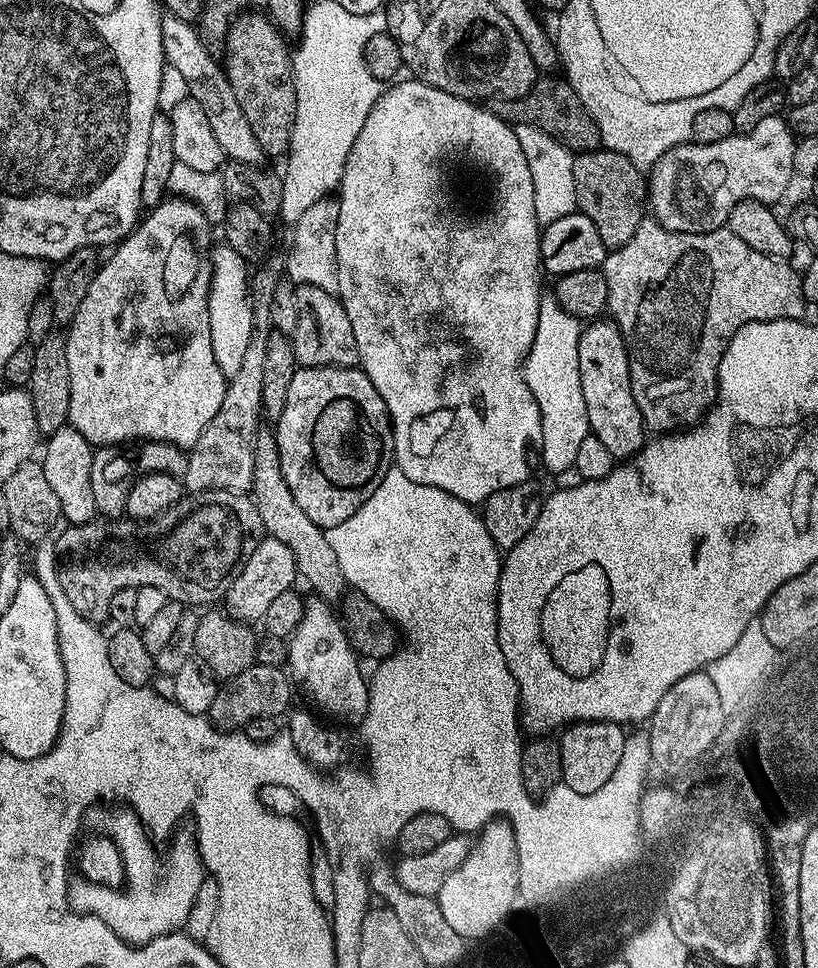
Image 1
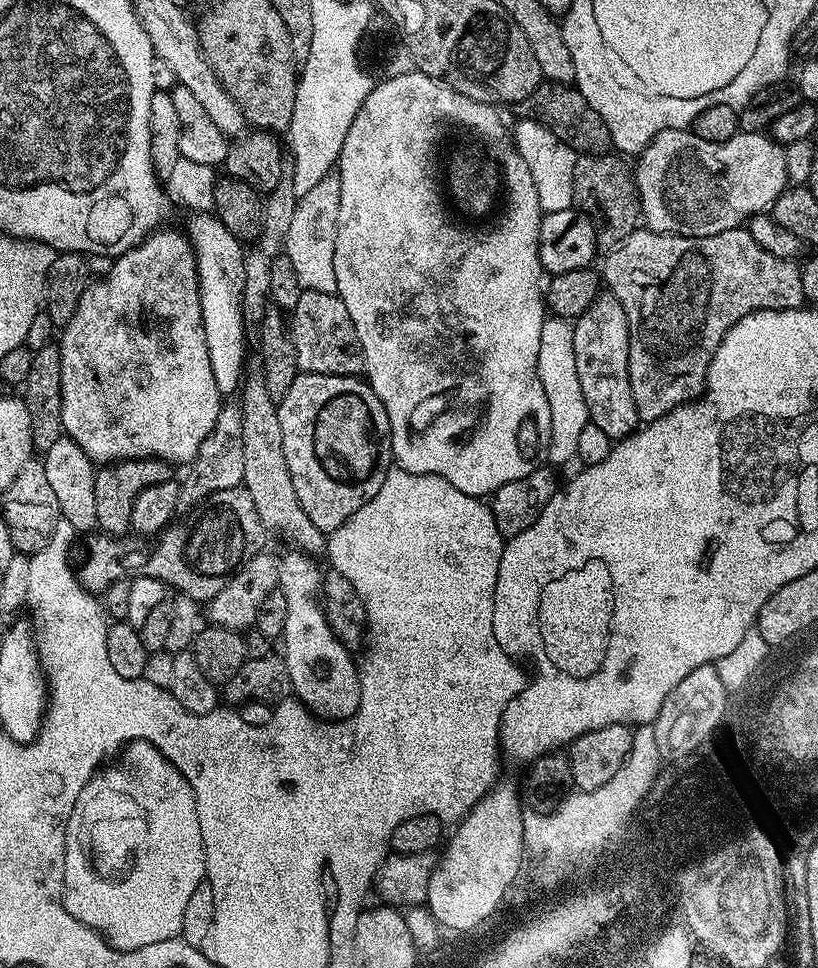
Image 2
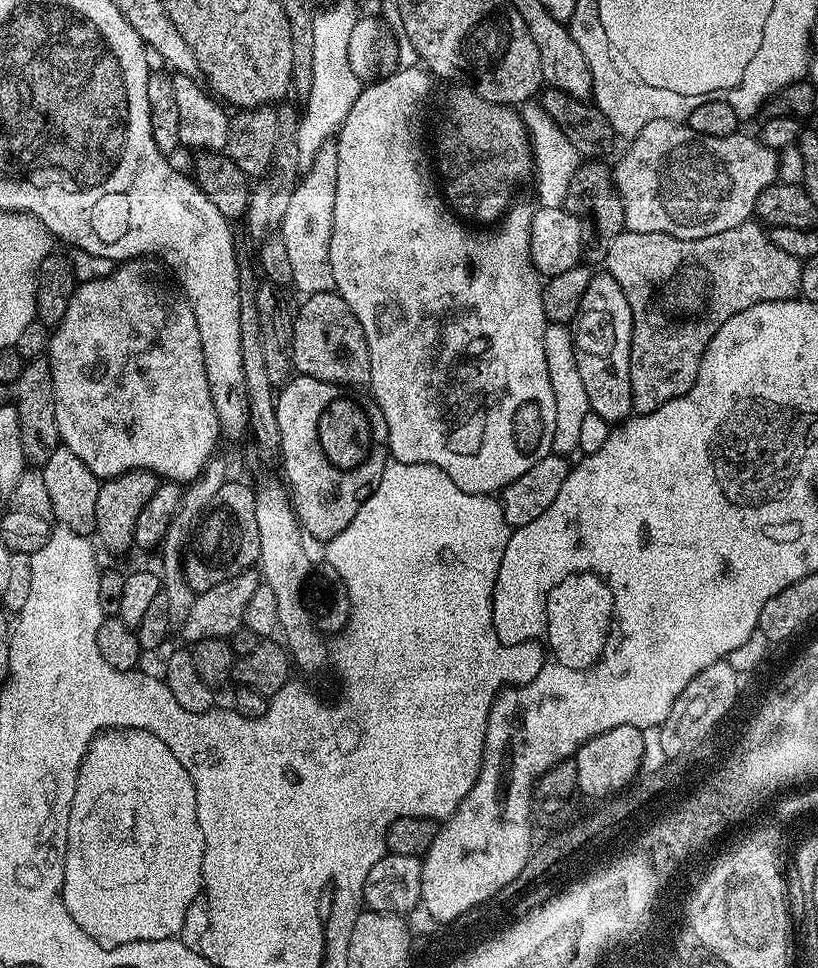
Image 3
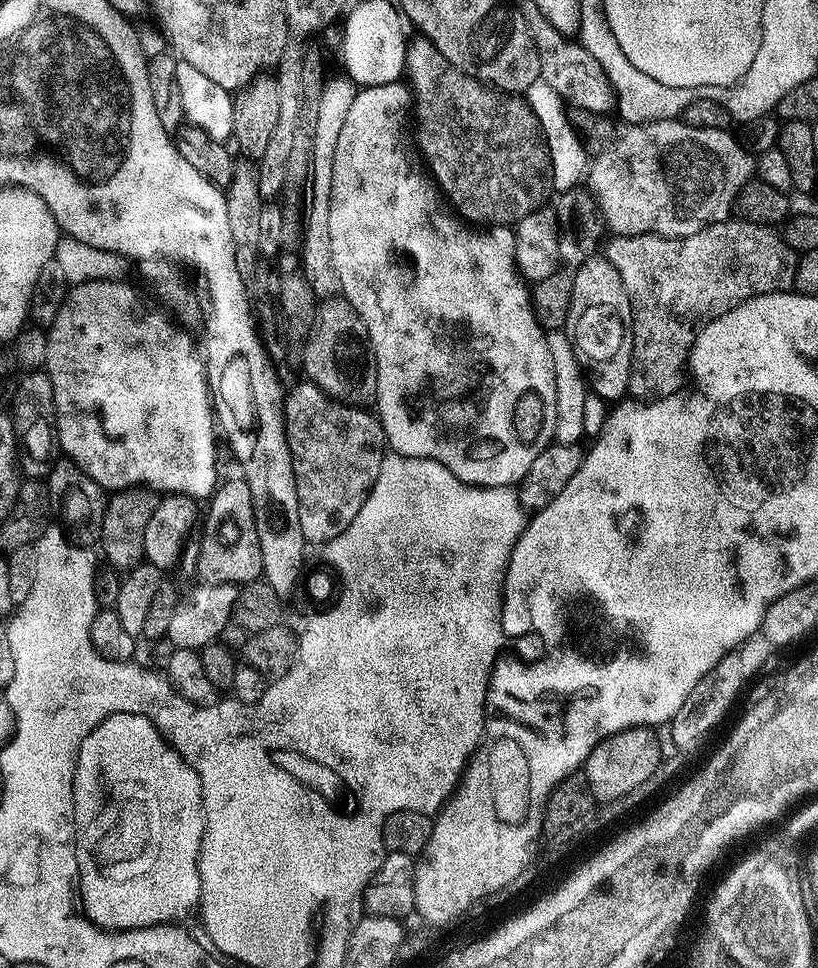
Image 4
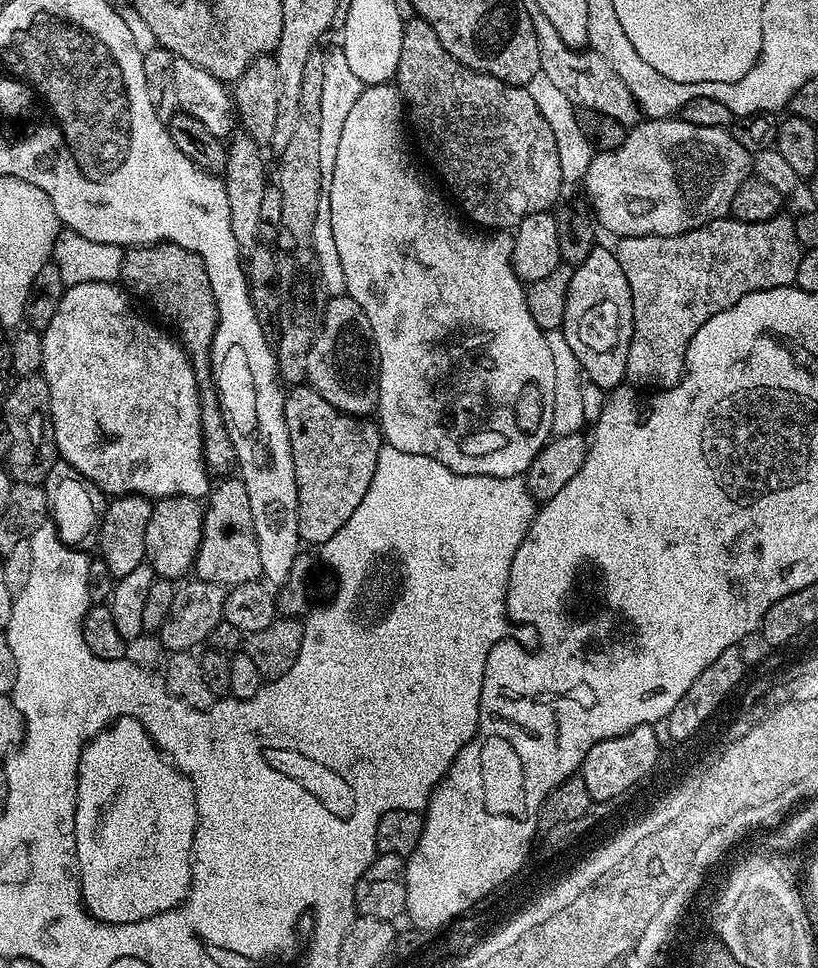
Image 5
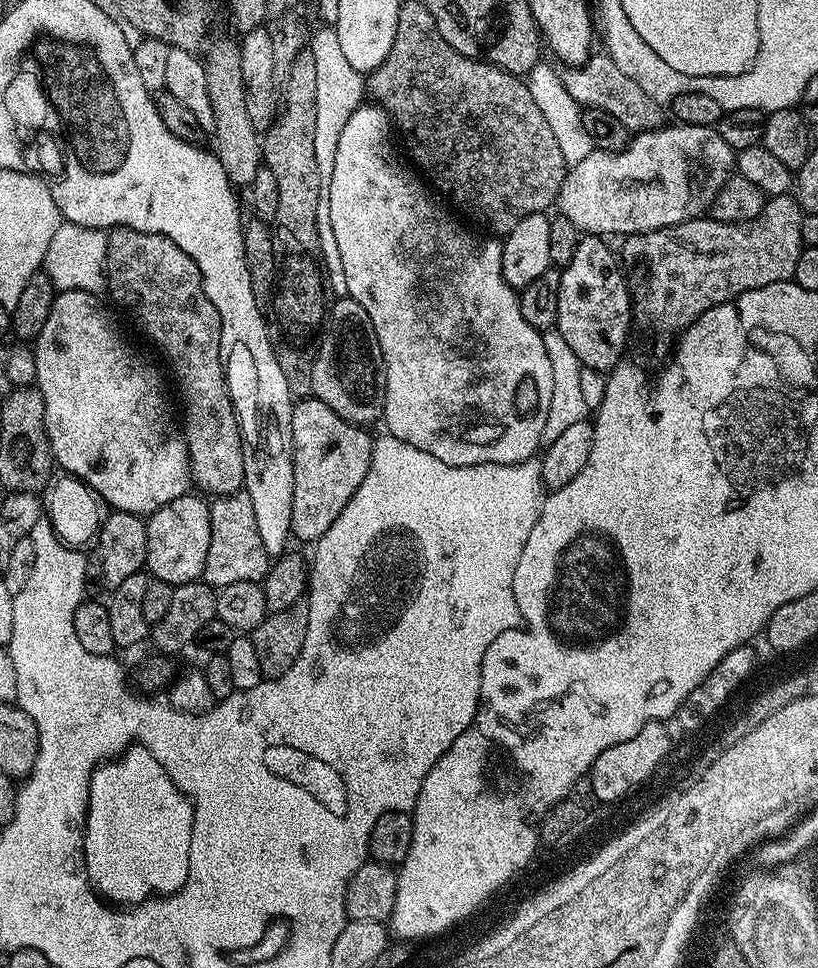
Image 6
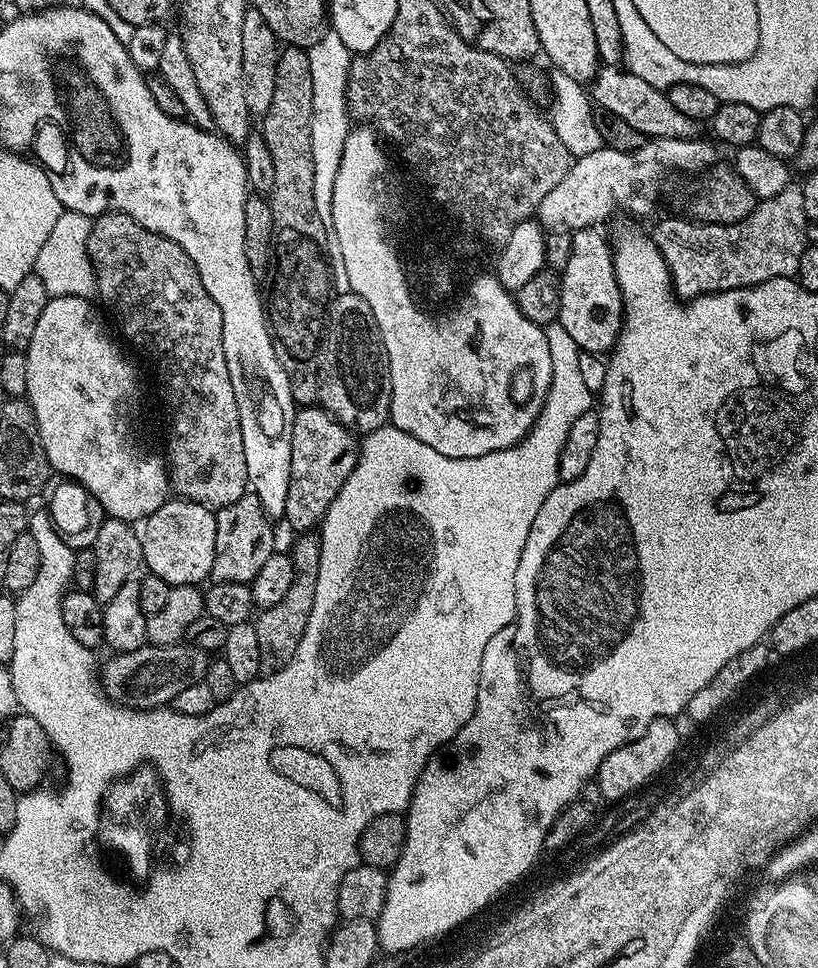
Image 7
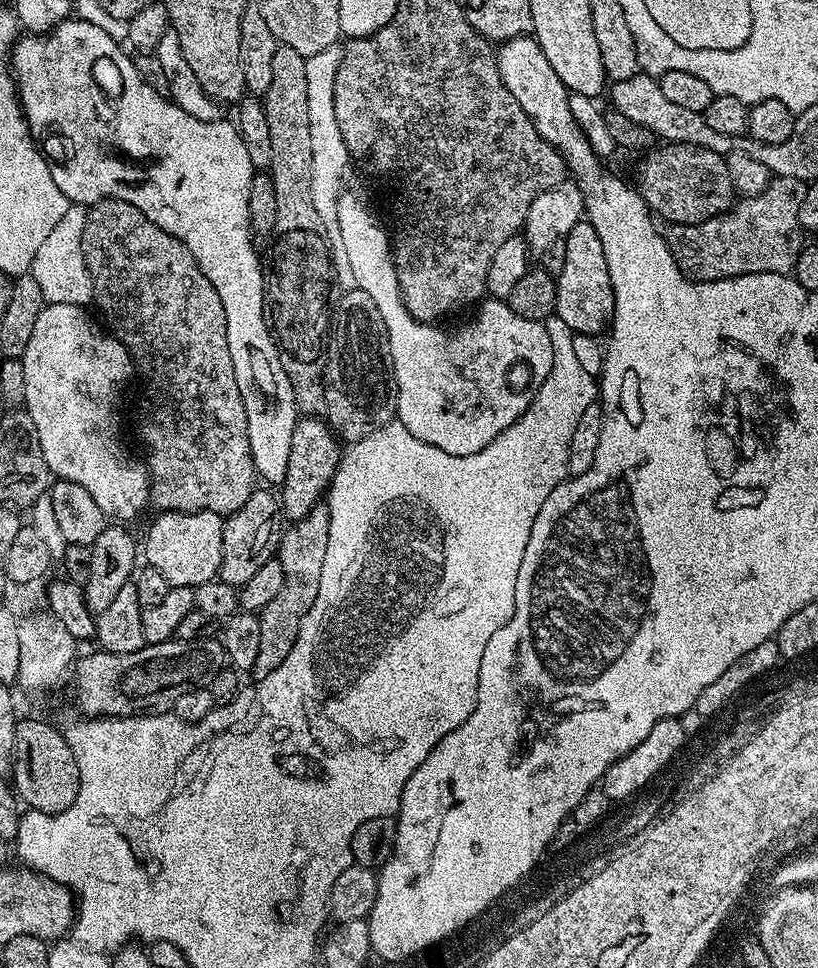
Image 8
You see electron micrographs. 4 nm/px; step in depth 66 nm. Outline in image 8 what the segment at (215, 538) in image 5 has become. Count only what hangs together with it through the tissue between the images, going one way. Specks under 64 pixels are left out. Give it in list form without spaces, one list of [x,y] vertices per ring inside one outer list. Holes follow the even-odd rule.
[[[257,487],[224,521],[222,530],[222,566],[219,580],[237,586],[250,582],[251,576],[267,560],[277,555],[282,535],[282,509],[275,491],[267,487]]]

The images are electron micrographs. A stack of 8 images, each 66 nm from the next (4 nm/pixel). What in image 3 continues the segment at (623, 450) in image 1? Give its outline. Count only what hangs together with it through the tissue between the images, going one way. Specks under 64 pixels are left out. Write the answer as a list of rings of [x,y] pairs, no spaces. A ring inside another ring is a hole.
[[[606,270],[593,275],[582,295],[580,312],[574,321],[578,378],[586,386],[588,407],[609,422],[623,422],[633,415],[630,386],[630,346],[632,345],[632,311],[622,286]]]

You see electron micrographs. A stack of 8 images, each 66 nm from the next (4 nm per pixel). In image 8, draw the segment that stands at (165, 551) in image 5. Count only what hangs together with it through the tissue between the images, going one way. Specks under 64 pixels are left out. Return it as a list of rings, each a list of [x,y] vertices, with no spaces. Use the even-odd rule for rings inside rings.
[[[160,512],[157,520],[148,528],[144,540],[142,536],[142,556],[147,567],[158,570],[162,578],[174,588],[191,588],[195,590],[202,582],[217,579],[222,566],[222,530],[225,517],[216,512]]]

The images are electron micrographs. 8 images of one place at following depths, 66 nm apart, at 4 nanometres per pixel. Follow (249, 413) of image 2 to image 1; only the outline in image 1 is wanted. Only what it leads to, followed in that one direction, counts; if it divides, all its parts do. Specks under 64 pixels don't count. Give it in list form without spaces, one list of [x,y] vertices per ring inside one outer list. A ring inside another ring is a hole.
[[[266,428],[261,429],[255,438],[253,454],[254,472],[250,492],[265,533],[291,550],[295,556],[297,573],[314,588],[313,593],[319,599],[331,604],[339,603],[348,590],[345,575],[342,574],[338,558],[330,547],[327,533],[303,513],[282,477],[275,433],[269,429],[266,431]]]

